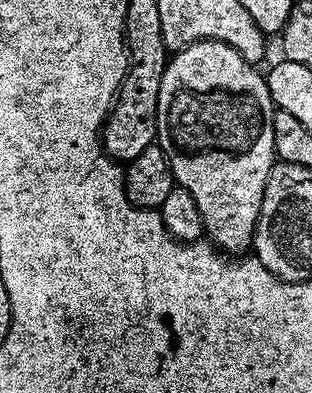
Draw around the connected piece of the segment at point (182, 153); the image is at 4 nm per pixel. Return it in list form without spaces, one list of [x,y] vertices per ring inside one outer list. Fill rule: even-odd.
[[[202,39],[196,43],[191,43],[188,47],[183,47],[180,51],[174,52],[168,58],[167,68],[161,77],[161,93],[157,93],[157,129],[155,138],[157,146],[165,153],[165,157],[171,166],[171,176],[175,178],[176,184],[185,189],[197,201],[197,210],[201,213],[201,221],[206,238],[218,250],[226,253],[228,256],[235,257],[252,246],[255,241],[255,226],[257,217],[261,213],[261,197],[265,197],[265,181],[269,181],[269,173],[275,162],[275,146],[273,145],[273,117],[277,110],[275,102],[271,100],[269,85],[264,72],[256,64],[245,61],[245,57],[237,49],[233,49],[228,43],[222,43],[216,39]]]

